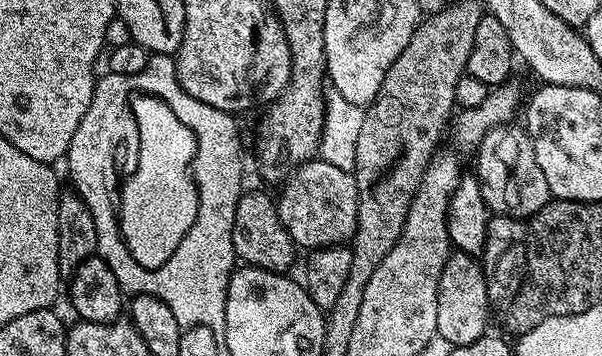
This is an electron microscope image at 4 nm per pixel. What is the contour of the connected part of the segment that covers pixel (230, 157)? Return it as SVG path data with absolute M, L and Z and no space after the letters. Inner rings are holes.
M151 54L150 58L155 62L155 66L147 66L151 69L151 74L146 74L143 70L133 76L107 72L104 73L104 78L102 75L96 81L93 100L65 155L69 182L74 187L83 170L99 170L99 126L107 130L107 126L111 126L111 118L122 119L129 99L136 92L154 95L179 112L196 110L196 114L186 115L185 121L201 147L197 150L194 159L194 166L199 169L199 174L195 174L195 180L199 182L199 178L203 178L203 182L207 182L207 190L202 190L200 200L203 202L205 216L210 219L210 231L205 233L203 240L199 240L199 246L197 244L193 246L195 252L193 252L191 272L183 272L183 276L177 280L177 278L167 278L167 269L161 267L156 269L152 282L146 282L142 275L138 275L136 280L129 281L127 292L132 295L151 294L169 306L173 316L177 317L180 327L207 327L221 338L225 334L225 300L228 298L228 280L231 279L237 259L232 236L221 236L223 230L215 230L215 223L227 222L227 218L234 218L236 204L243 192L243 187L241 187L243 158L239 155L239 138L235 135L236 119L209 104L195 102L193 96L189 96L189 92L185 92L185 88L181 88L177 80L175 60L172 55ZM155 70L159 70L159 74L155 74ZM205 170L208 170L208 173L204 173ZM208 235L210 235L209 238L207 238Z

